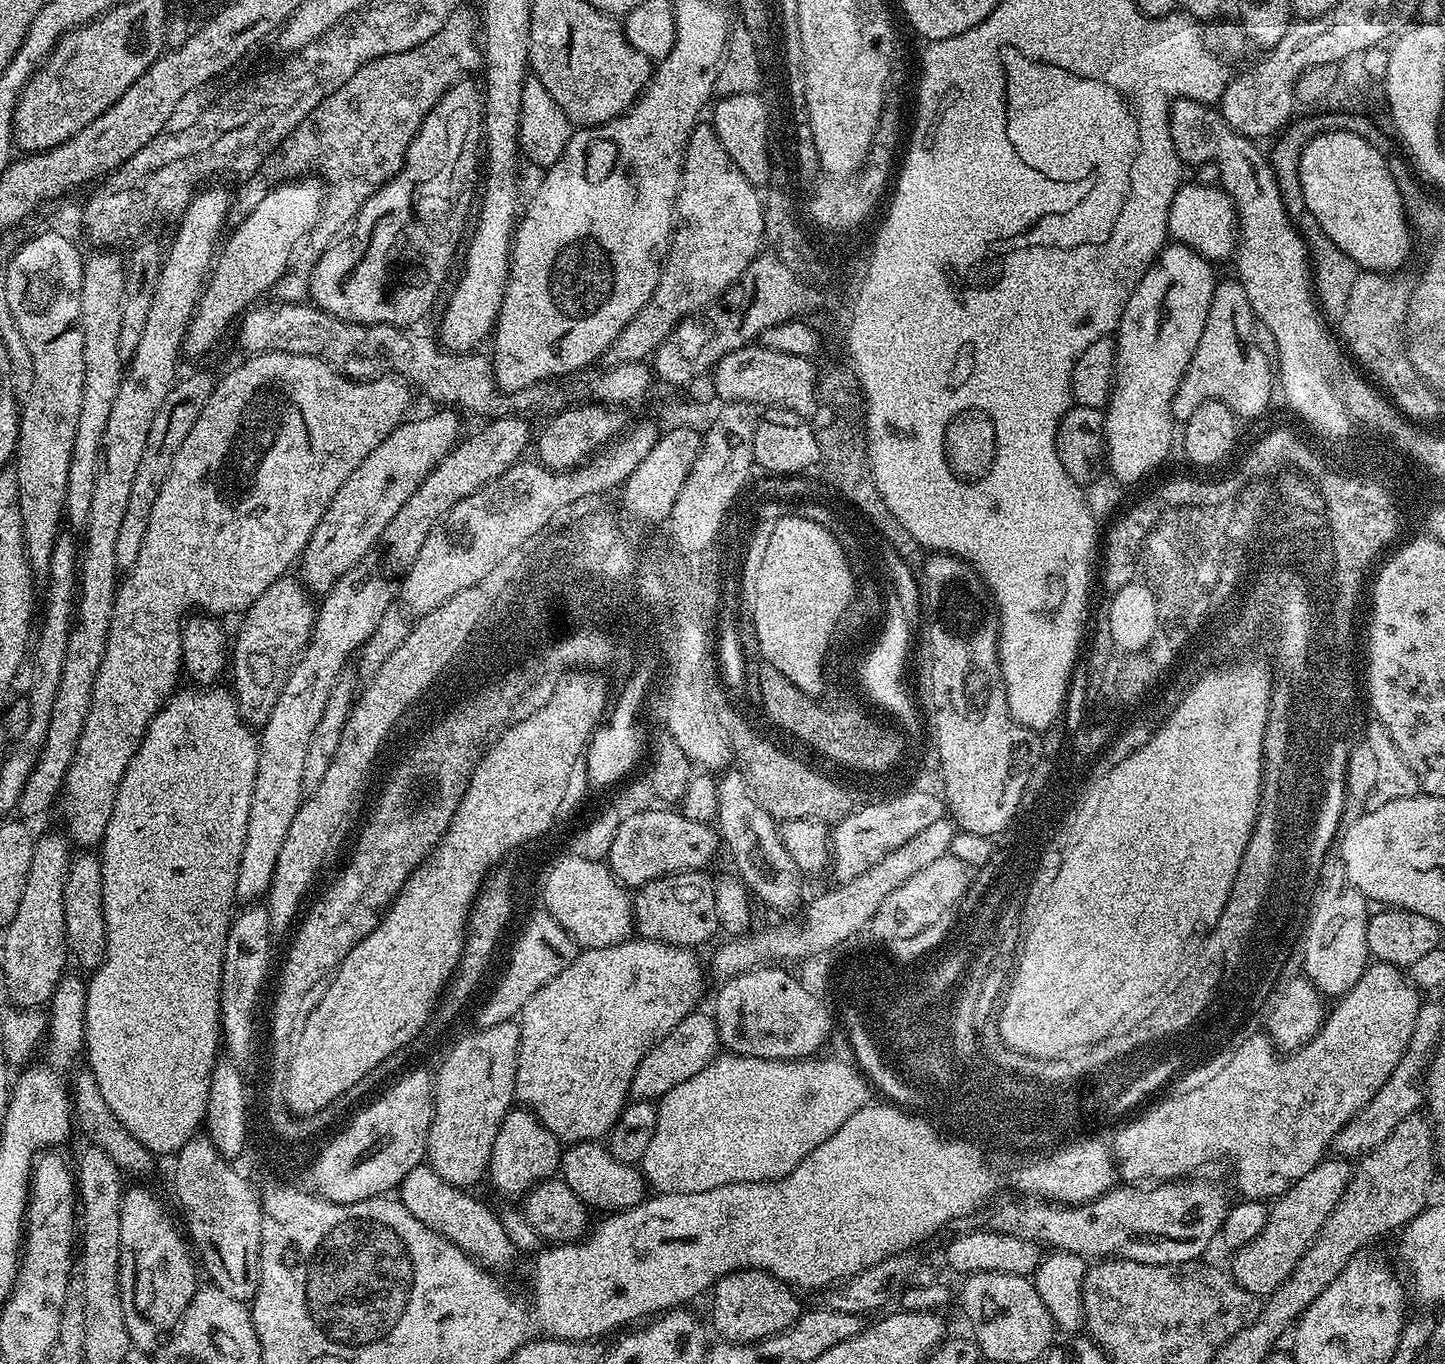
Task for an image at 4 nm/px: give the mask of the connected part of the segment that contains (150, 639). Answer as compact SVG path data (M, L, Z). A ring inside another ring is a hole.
M261 352L249 355L248 360L232 368L221 380L215 381L210 402L198 414L198 422L194 422L194 430L186 434L186 442L182 442L182 450L174 454L174 462L170 466L170 474L166 474L166 482L162 482L162 490L158 490L158 499L154 501L154 510L150 510L150 526L146 526L146 538L142 538L142 550L138 550L138 558L134 566L127 569L128 576L119 581L114 598L114 614L110 618L110 634L106 638L106 654L102 654L102 666L98 666L98 678L94 678L94 694L90 702L90 714L86 714L86 726L82 726L82 734L78 738L76 753L72 765L64 778L64 787L58 797L58 808L64 815L63 827L73 841L76 840L84 850L92 850L103 841L106 826L110 822L110 814L114 810L114 802L118 794L118 786L126 774L126 766L134 758L138 746L144 740L148 724L155 718L169 696L177 691L176 679L182 676L182 646L180 631L184 629L184 621L193 610L224 618L227 612L243 614L274 582L289 571L288 568L297 563L304 548L310 542L310 534L314 534L314 526L322 522L322 514L326 514L326 506L342 490L342 482L362 466L362 462L388 437L393 430L404 423L409 415L408 403L413 393L407 383L396 378L369 378L362 381L349 380L340 375L331 364L324 364L318 358L286 354L285 352Z

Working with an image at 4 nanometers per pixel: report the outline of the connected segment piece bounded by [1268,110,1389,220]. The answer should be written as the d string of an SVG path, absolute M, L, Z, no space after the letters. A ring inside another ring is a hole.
M1323 111L1324 114L1314 114L1306 116L1299 120L1295 119L1289 123L1285 130L1273 141L1274 146L1268 152L1269 164L1274 170L1275 180L1278 182L1279 194L1282 196L1283 204L1289 219L1299 219L1305 213L1305 199L1302 196L1302 186L1300 178L1300 160L1301 152L1305 145L1309 143L1318 133L1323 131L1358 134L1360 138L1365 139L1379 153L1384 151L1384 140L1389 133L1384 133L1378 130L1374 119L1371 115L1364 112L1335 112Z

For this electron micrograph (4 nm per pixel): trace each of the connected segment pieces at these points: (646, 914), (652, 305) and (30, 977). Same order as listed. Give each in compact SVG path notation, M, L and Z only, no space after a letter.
M704 870L678 872L675 876L664 876L661 880L651 880L635 893L632 914L634 928L643 939L657 940L663 944L675 944L681 948L695 949L696 944L704 944L718 932L716 911L714 910L714 880Z
M697 123L684 151L684 169L680 171L680 189L676 195L674 209L675 231L672 234L672 242L668 245L668 257L664 259L658 286L654 294L650 294L646 306L642 306L642 310L638 310L638 314L634 314L634 318L626 322L622 334L618 334L614 342L610 342L602 357L603 367L645 363L649 358L655 357L658 346L667 338L670 330L674 330L679 320L685 320L687 316L699 312L707 304L719 300L724 291L736 282L757 256L761 255L760 243L766 240L763 210L757 185L747 180L742 170L738 170L738 166L734 166L734 158L730 158L722 142L718 142L711 123Z
M63 831L60 832L48 832L45 836L42 834L36 836L36 849L34 850L34 858L30 858L30 874L26 874L26 891L22 893L22 902L18 902L18 914L14 914L14 918L3 929L4 932L4 984L8 987L8 996L13 1000L13 1005L20 1008L40 1008L47 1005L51 1001L52 996L56 992L57 986L59 986L61 980L66 975L66 969L68 960L70 964L70 949L68 946L68 935L66 934L66 918L70 913L66 910L64 905L64 891L66 890L66 878L68 877L68 867L72 865L73 857L68 856L68 844L70 840Z

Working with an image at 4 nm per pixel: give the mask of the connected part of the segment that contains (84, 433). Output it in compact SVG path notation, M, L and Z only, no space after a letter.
M96 250L84 262L80 321L82 322L82 362L86 362L86 378L82 386L82 410L78 410L78 430L74 430L74 450L70 454L70 474L66 478L64 514L67 523L83 529L90 518L90 501L94 495L96 472L100 469L102 434L118 386L124 378L126 362L118 356L118 333L121 331L125 261L116 250Z

